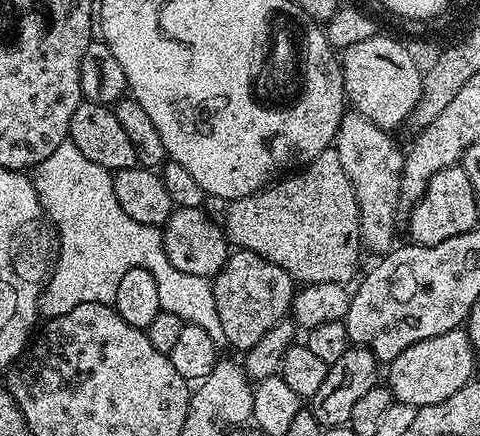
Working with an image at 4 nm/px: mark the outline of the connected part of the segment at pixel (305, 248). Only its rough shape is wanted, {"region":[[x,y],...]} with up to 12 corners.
{"region":[[335,147],[222,228],[293,282],[347,286],[358,199]]}

